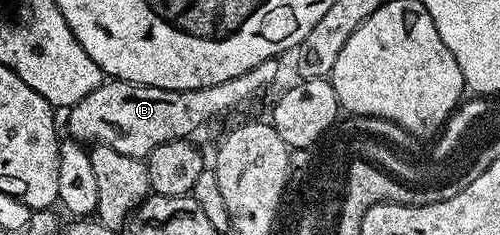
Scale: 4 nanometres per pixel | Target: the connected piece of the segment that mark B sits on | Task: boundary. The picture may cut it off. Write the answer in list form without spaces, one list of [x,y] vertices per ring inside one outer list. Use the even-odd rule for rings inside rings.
[[[275,58],[263,60],[263,64],[255,64],[255,68],[243,72],[243,76],[235,76],[231,80],[223,80],[223,84],[198,90],[168,90],[144,86],[138,82],[102,81],[101,86],[91,92],[91,96],[83,96],[83,100],[79,100],[79,104],[68,111],[68,137],[82,144],[110,146],[115,148],[115,152],[123,152],[123,156],[145,160],[159,145],[192,139],[192,134],[200,126],[243,105],[248,98],[276,80],[281,64]]]

